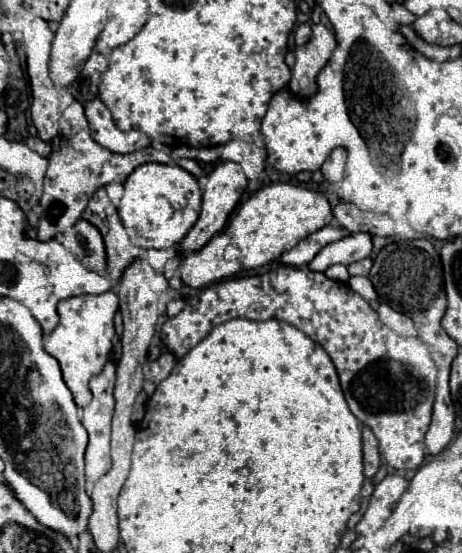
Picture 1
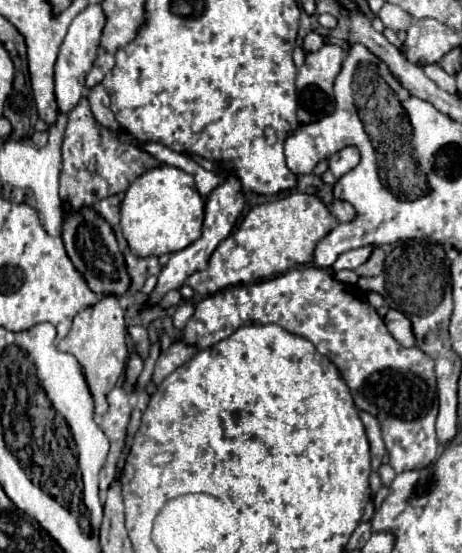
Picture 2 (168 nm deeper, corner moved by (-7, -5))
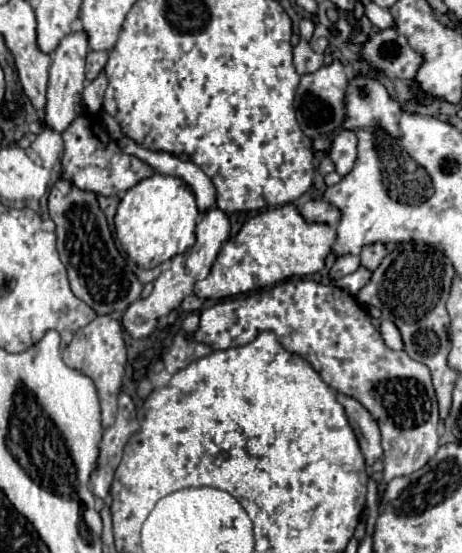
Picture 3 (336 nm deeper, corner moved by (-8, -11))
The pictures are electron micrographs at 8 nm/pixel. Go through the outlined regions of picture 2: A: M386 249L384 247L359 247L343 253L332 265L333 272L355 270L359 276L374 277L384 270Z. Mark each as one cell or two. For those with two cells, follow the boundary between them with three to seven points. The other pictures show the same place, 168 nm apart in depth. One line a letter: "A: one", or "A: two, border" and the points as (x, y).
A: two, border (373, 246), (365, 261), (354, 269)

